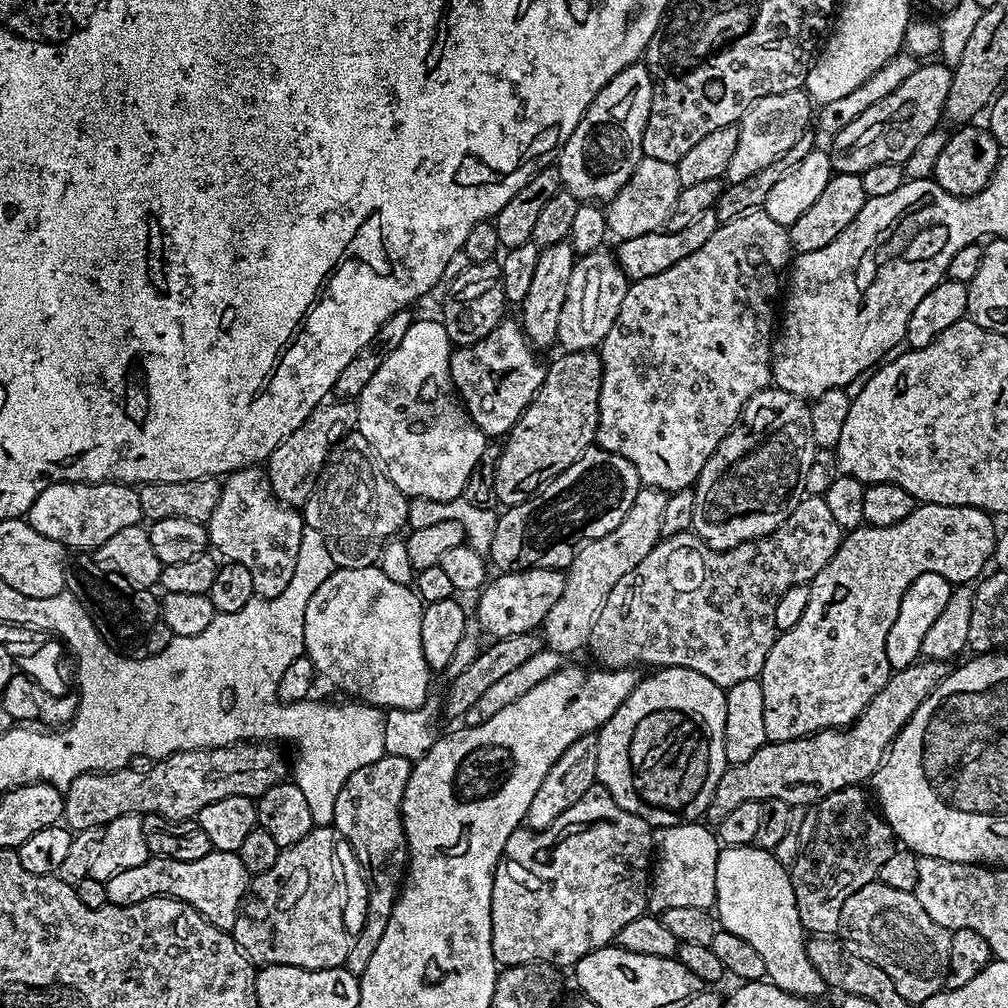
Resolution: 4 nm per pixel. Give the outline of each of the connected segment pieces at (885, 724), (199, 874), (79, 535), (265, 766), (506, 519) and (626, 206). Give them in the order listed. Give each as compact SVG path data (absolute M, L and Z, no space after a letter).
M921 659L909 668L893 671L886 686L874 694L866 710L862 710L860 717L847 728L827 728L797 740L764 744L758 754L746 758L746 762L724 769L722 778L718 778L718 787L714 789L714 798L710 798L707 819L719 822L730 814L730 810L751 800L782 798L782 802L793 806L811 806L838 790L863 785L863 780L871 781L888 755L892 741L904 729L906 722L910 722L914 710L934 694L949 671L949 665L943 660Z
M213 850L206 858L194 862L178 862L170 858L152 856L142 866L122 870L106 882L109 904L133 904L151 896L173 896L176 900L194 906L214 926L231 930L240 916L240 906L250 891L250 877L242 866L239 855L234 852Z
M49 484L30 506L26 514L27 522L63 544L65 549L88 548L94 550L106 542L118 530L134 526L144 520L142 502L138 502L138 491L130 484Z
M241 742L221 748L182 750L157 760L146 770L116 768L113 772L87 772L64 792L64 819L73 833L103 828L123 816L155 814L171 820L191 820L210 802L222 798L259 798L270 786L285 783L290 764L272 742Z
M602 447L589 448L540 491L499 513L492 539L491 567L500 568L496 570L501 573L524 572L528 568L566 570L579 548L594 538L602 538L602 534L610 534L622 522L641 486L638 470L626 458Z
M645 156L634 166L634 174L618 190L618 194L606 208L608 231L616 235L617 241L638 238L647 232L663 229L668 222L670 210L674 210L674 202L680 193L678 170L670 162L658 162L658 158Z

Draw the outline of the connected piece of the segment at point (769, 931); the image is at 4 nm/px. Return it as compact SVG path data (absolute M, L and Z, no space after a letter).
M753 845L721 847L716 867L714 915L719 927L750 942L766 962L766 977L784 992L809 998L823 997L826 985L808 957L806 933L798 918L789 869L769 849Z

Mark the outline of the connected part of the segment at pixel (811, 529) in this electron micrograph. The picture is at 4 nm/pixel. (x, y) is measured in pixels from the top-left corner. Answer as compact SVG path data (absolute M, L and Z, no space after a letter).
M805 495L804 499L798 502L798 506L794 506L794 514L790 514L790 518L786 518L786 522L778 526L778 530L774 530L769 536L739 544L725 552L719 552L706 546L706 542L702 542L702 538L698 538L691 530L665 536L659 544L654 546L654 550L650 550L650 554L646 554L646 558L642 558L642 562L638 562L638 566L634 566L634 570L630 570L630 574L624 575L618 582L618 586L614 586L614 590L610 590L610 598L606 598L606 606L602 606L602 614L598 614L598 622L594 622L594 630L590 630L590 638L586 645L587 651L592 651L593 658L600 663L597 665L604 668L630 668L641 666L640 664L653 664L651 667L656 670L662 668L698 670L698 674L706 674L710 682L714 682L725 690L738 686L738 682L755 680L759 677L762 666L766 666L766 654L770 654L770 646L774 646L778 635L774 622L774 610L778 610L778 598L782 598L786 590L799 584L811 585L814 577L822 570L822 566L826 566L826 562L834 558L841 539L842 529L838 526L838 522L834 522L830 509L826 507L824 497L810 495Z

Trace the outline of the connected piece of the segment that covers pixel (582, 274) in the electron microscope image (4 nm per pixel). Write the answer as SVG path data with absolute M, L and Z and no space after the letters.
M599 250L581 255L574 270L570 270L570 286L566 289L566 302L562 302L562 315L558 317L556 344L566 352L591 352L610 334L618 310L622 310L622 298L630 283L611 251Z

